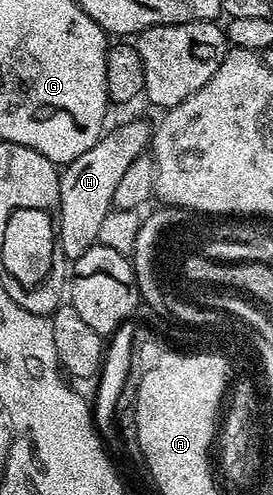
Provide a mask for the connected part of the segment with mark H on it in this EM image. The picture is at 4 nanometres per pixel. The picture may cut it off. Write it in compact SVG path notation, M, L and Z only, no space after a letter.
M129 120L118 128L110 127L91 146L91 150L79 154L71 163L64 165L60 173L61 225L59 242L66 261L72 262L82 256L88 248L98 243L99 230L113 207L115 189L119 187L124 172L135 162L135 158L146 155L151 144L151 124L145 120Z

